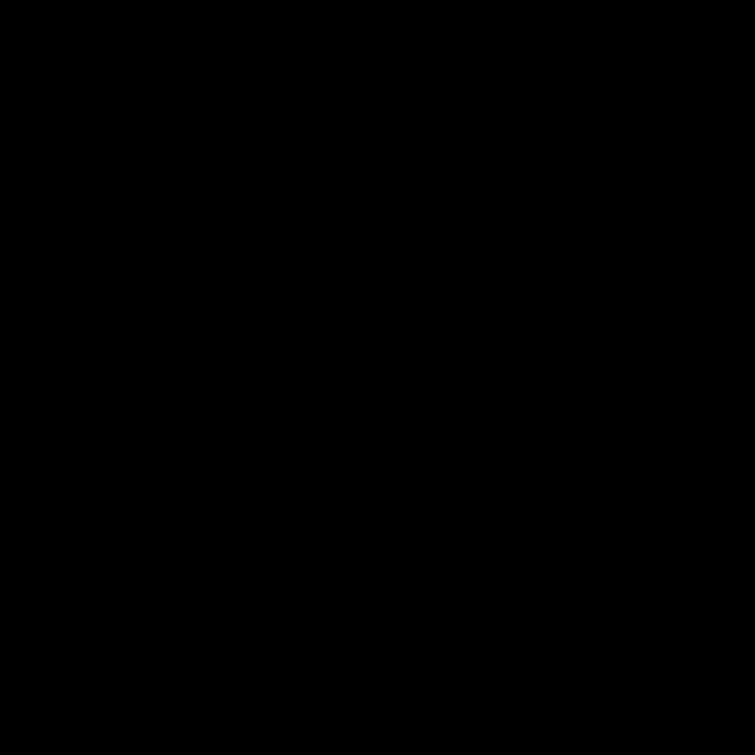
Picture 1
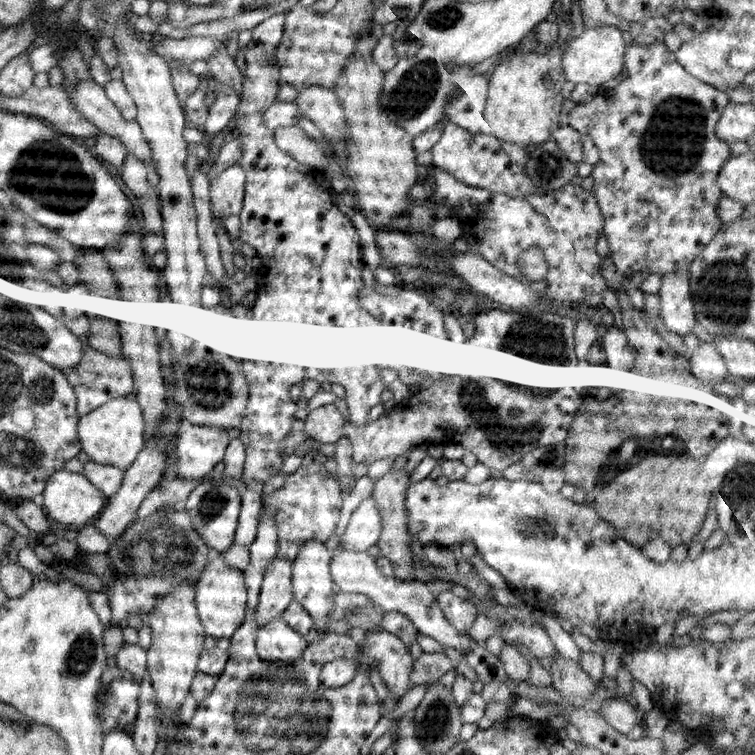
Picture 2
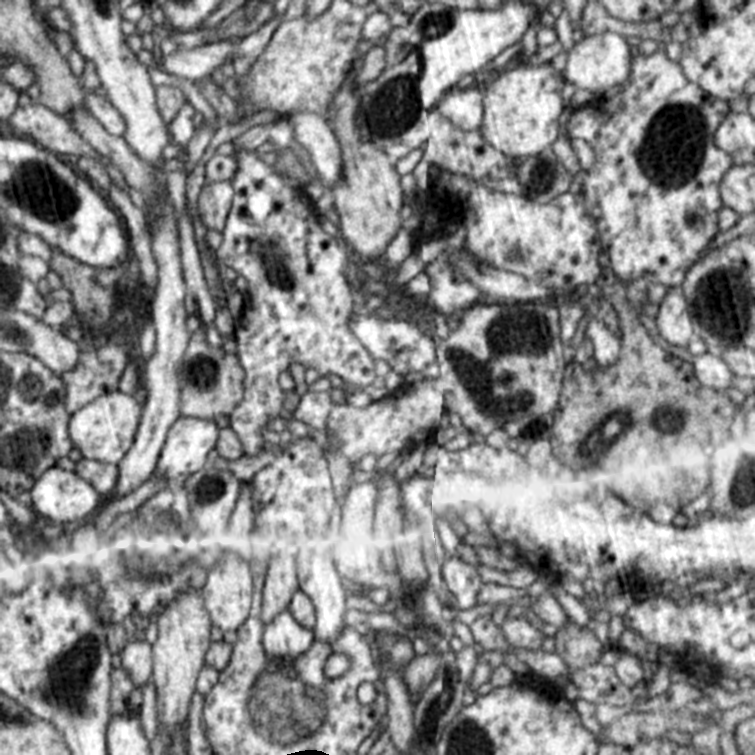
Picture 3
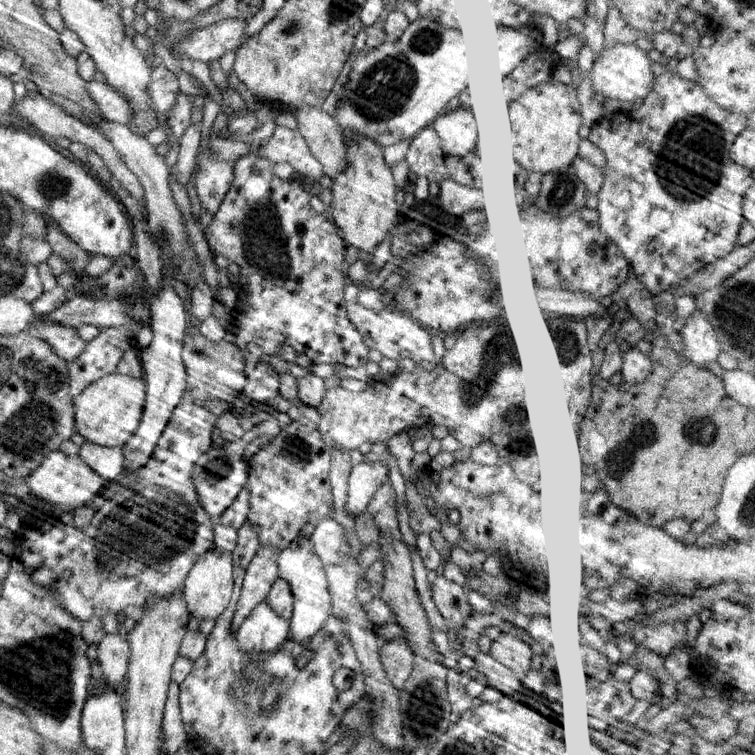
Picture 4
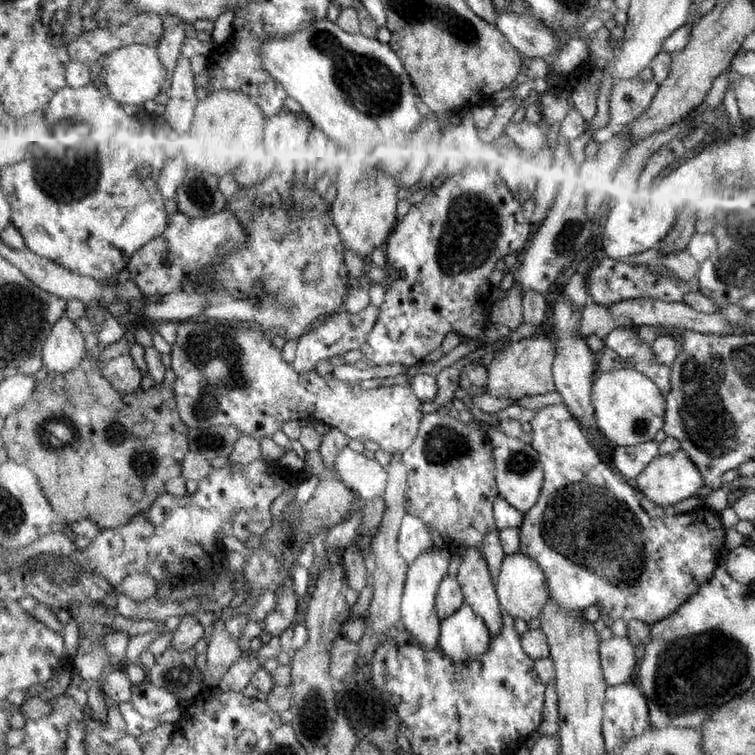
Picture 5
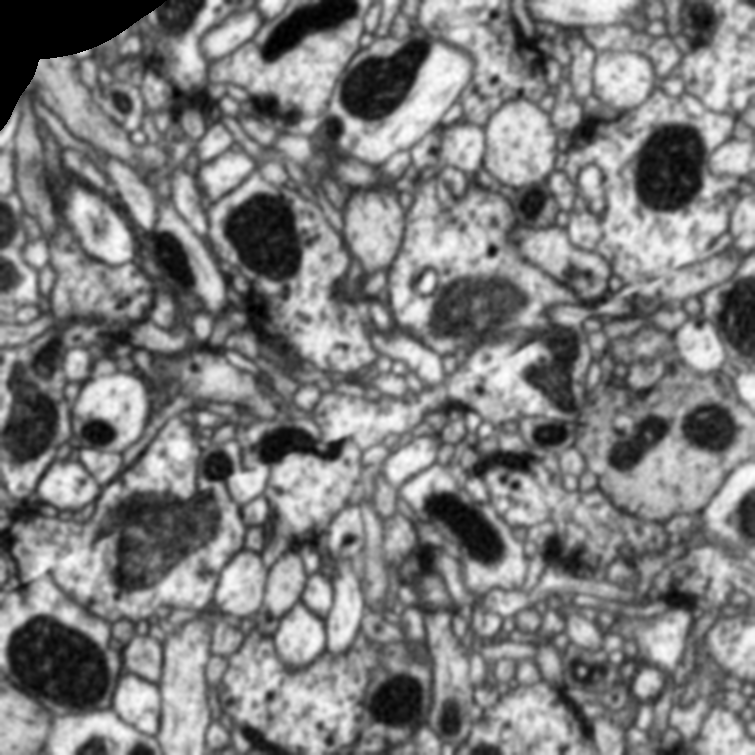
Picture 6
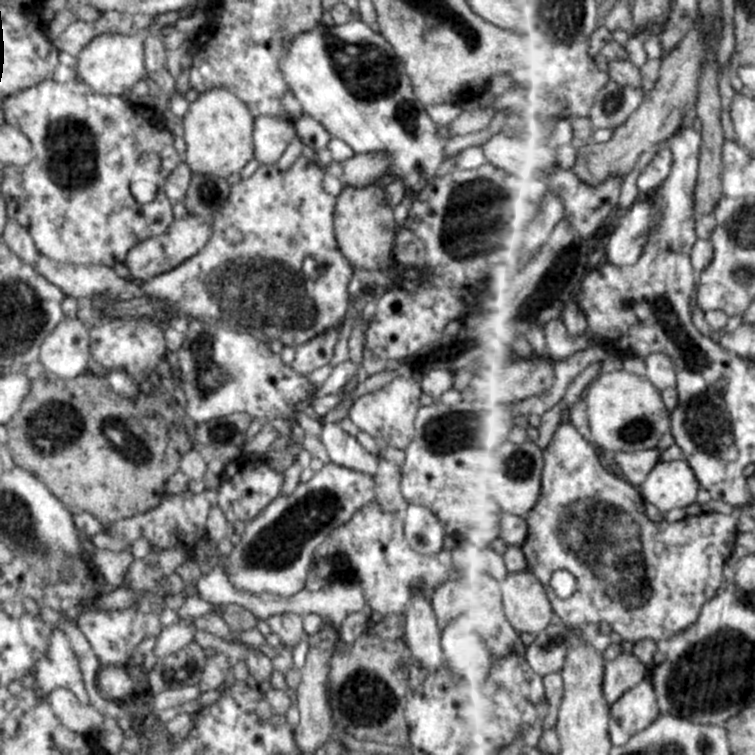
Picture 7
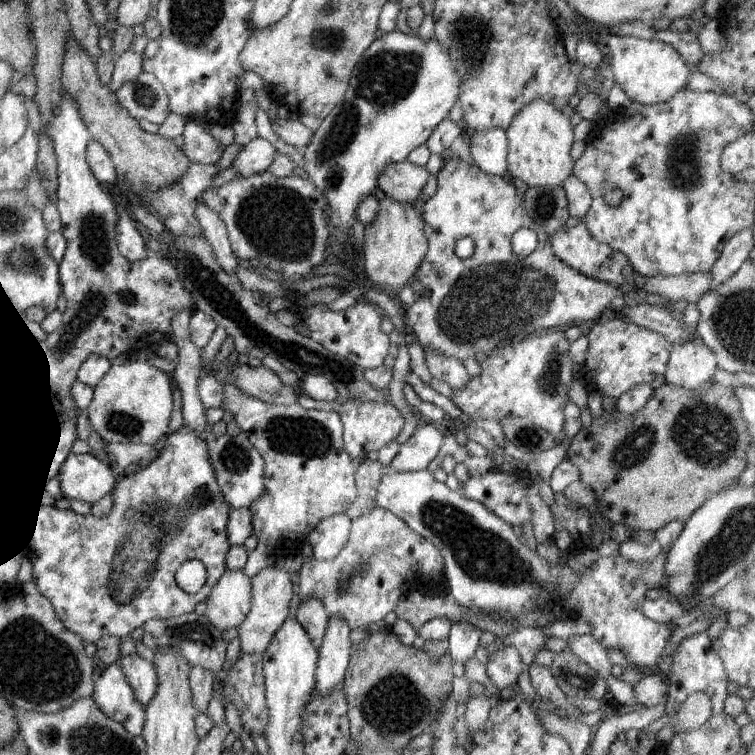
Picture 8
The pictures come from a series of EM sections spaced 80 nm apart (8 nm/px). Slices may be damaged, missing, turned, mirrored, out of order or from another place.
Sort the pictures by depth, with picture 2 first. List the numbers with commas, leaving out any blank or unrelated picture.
2, 3, 4, 5, 6, 7, 8

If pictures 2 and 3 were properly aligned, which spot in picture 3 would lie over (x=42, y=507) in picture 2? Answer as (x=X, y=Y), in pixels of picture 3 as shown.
(x=31, y=505)

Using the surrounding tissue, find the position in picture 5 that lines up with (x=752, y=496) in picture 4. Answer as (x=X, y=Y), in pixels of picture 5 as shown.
(x=13, y=497)

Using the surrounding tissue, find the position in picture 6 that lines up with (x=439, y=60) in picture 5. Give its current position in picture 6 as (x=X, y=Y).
(x=307, y=66)

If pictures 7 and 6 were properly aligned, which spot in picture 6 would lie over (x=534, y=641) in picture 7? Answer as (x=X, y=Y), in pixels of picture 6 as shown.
(x=234, y=627)

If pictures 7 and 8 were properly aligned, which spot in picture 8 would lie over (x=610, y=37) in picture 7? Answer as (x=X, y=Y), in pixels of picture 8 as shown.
(x=144, y=30)

